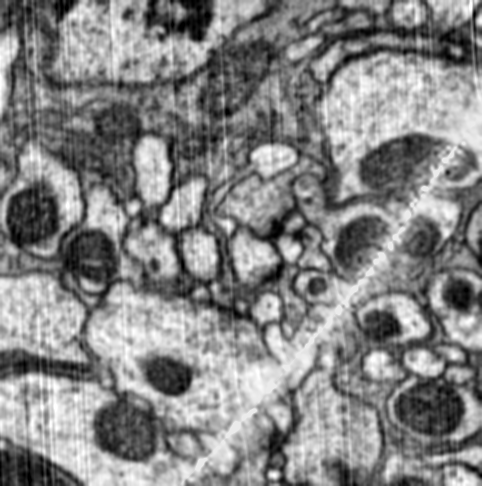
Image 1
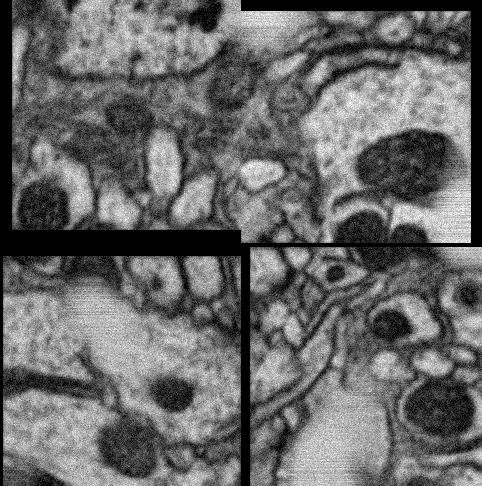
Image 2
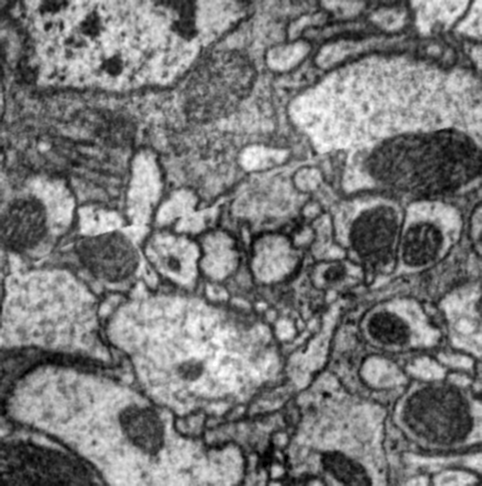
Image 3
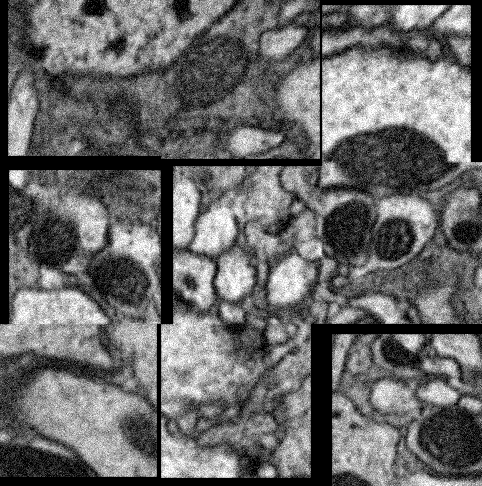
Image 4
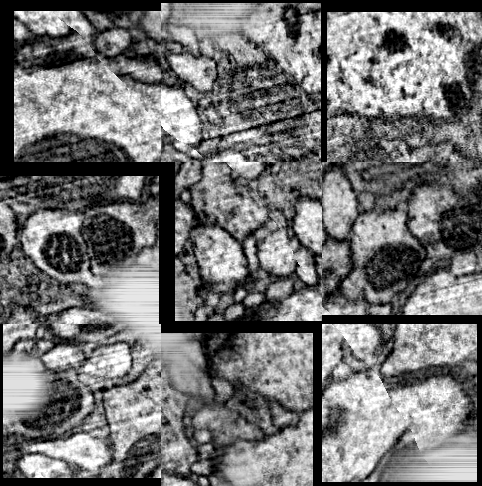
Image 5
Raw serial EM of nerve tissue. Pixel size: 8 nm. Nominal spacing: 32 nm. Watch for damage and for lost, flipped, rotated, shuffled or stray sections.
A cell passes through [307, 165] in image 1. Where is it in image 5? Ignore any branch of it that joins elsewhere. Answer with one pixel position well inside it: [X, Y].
[239, 209]

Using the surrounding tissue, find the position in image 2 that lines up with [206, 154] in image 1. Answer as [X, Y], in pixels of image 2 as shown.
[218, 145]

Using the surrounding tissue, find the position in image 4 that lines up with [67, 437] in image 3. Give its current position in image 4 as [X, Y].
[66, 441]

